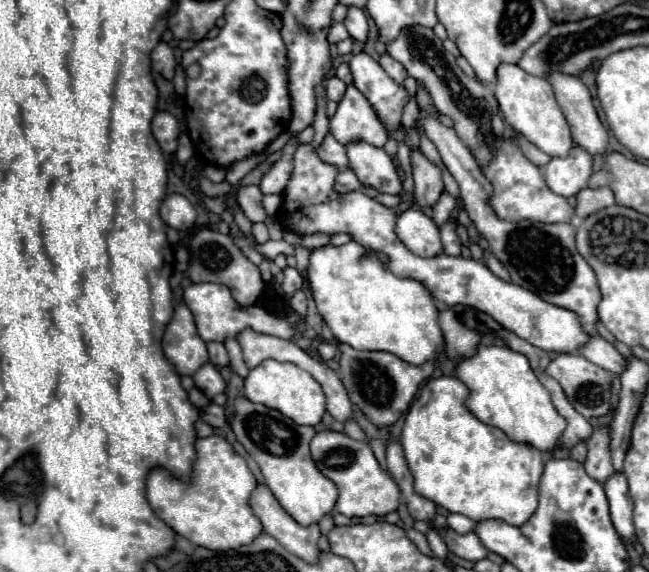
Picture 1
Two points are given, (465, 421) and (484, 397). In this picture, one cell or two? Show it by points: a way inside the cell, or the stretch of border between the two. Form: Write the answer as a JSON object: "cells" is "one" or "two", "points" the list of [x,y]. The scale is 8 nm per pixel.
{"cells":"two","points":[[455,376],[467,385],[468,409],[480,421],[483,421],[486,425],[501,429],[512,441],[518,443]]}

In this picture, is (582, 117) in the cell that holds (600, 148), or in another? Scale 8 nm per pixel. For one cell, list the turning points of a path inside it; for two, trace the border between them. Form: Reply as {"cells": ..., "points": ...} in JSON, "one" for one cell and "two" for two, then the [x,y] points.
{"cells":"one","points":[[591,131]]}

